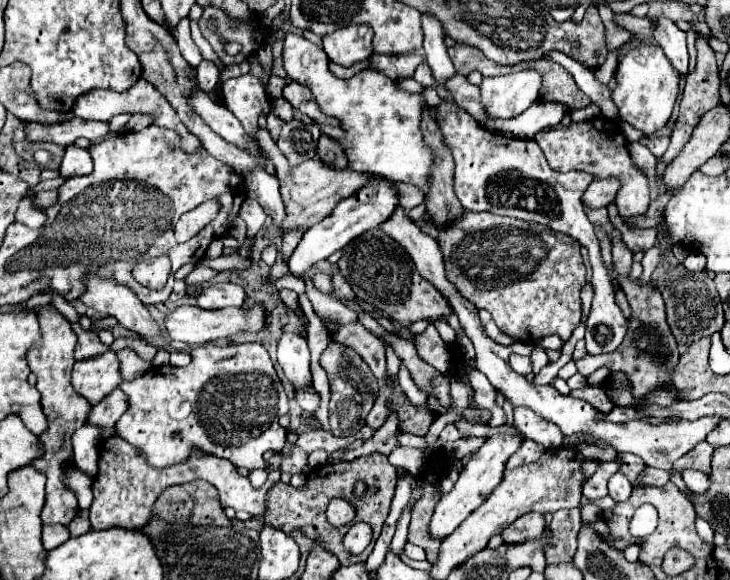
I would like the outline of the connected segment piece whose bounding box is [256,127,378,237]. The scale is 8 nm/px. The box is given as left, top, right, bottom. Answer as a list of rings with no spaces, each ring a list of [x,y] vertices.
[[[258,127],[256,139],[258,139],[260,151],[266,153],[276,167],[276,177],[280,181],[280,193],[282,193],[284,207],[286,207],[286,219],[272,233],[272,237],[284,235],[290,231],[308,231],[312,225],[320,223],[326,215],[330,215],[330,209],[334,209],[334,205],[338,205],[338,201],[342,197],[348,197],[350,193],[354,193],[354,189],[358,189],[358,185],[362,185],[362,181],[370,181],[370,177],[378,177],[378,175],[350,173],[348,169],[344,169],[344,171],[326,169],[326,165],[322,165],[322,161],[318,161],[318,159],[290,167],[286,157],[282,157],[282,153],[278,153],[278,146],[266,129]]]

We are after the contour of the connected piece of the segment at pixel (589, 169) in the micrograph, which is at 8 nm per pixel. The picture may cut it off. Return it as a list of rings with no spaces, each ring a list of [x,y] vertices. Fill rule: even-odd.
[[[594,117],[582,123],[570,123],[564,127],[562,123],[550,127],[548,131],[536,133],[534,141],[546,155],[550,167],[554,171],[566,173],[566,171],[586,171],[594,179],[608,179],[616,177],[620,181],[620,189],[616,193],[616,207],[620,211],[620,217],[632,217],[632,215],[643,215],[650,207],[650,187],[648,187],[648,177],[634,165],[630,153],[628,153],[628,141],[622,133],[620,123],[604,119],[604,117]]]

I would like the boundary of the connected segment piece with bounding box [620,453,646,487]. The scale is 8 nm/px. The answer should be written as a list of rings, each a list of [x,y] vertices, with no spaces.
[[[620,455],[622,457],[622,473],[628,477],[628,481],[634,485],[634,487],[638,487],[638,477],[640,477],[640,473],[646,469],[646,465],[644,465],[644,461],[640,459],[640,457],[634,457],[634,455]]]

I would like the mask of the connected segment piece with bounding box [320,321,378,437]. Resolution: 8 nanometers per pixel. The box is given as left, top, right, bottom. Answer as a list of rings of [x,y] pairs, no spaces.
[[[324,321],[324,325],[330,331],[330,343],[320,357],[320,365],[328,373],[330,393],[332,393],[332,397],[330,397],[330,429],[336,437],[348,437],[348,435],[358,433],[360,427],[364,425],[364,419],[374,405],[374,399],[378,393],[378,383],[358,353],[352,353],[348,347],[342,347],[340,343],[336,343],[332,339],[334,331],[338,329],[338,323]]]

